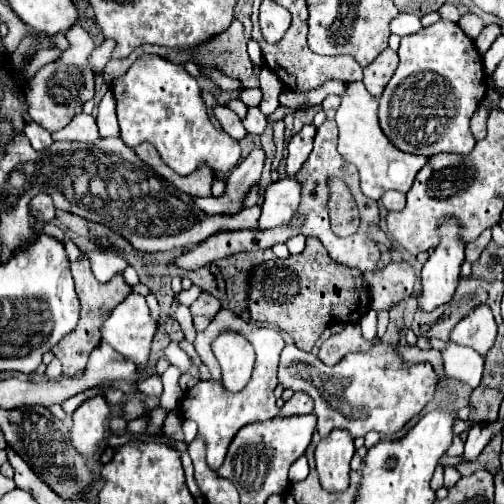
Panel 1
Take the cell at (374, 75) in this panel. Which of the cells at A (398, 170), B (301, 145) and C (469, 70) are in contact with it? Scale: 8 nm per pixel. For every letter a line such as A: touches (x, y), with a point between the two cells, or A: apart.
A: touches (369, 90)
B: apart
C: touches (392, 75)

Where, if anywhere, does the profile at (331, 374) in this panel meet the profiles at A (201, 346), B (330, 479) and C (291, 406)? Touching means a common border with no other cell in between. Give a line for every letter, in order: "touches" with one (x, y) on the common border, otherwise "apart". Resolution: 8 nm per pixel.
A: touches (278, 365)
B: touches (340, 428)
C: touches (309, 395)

